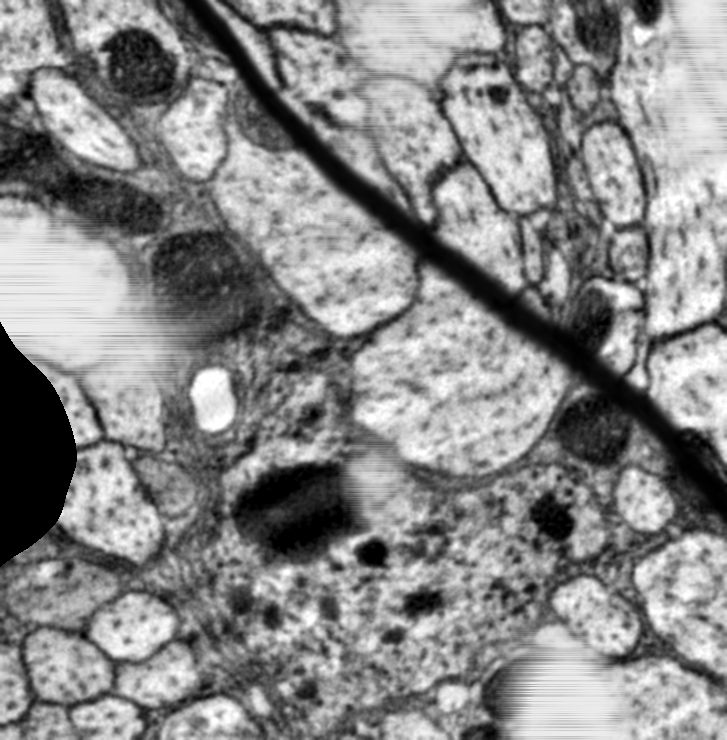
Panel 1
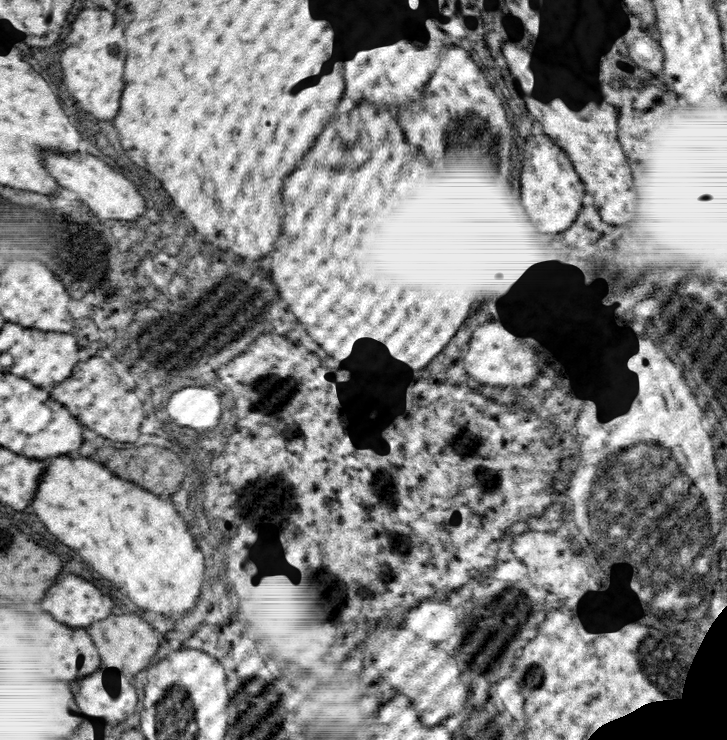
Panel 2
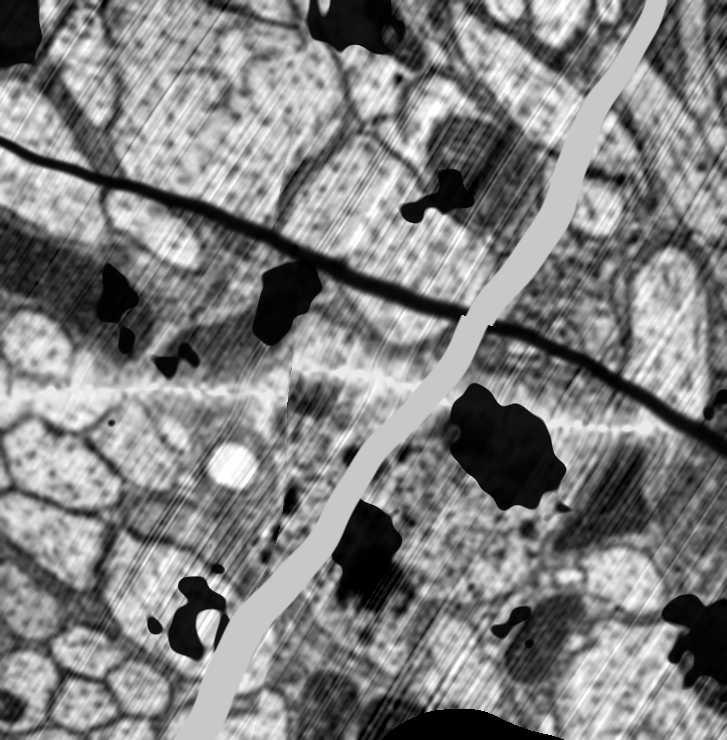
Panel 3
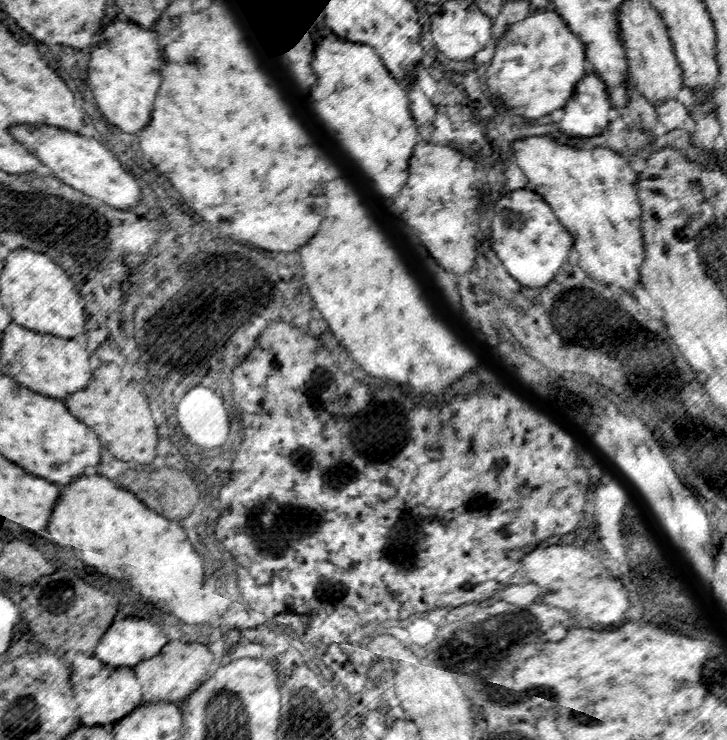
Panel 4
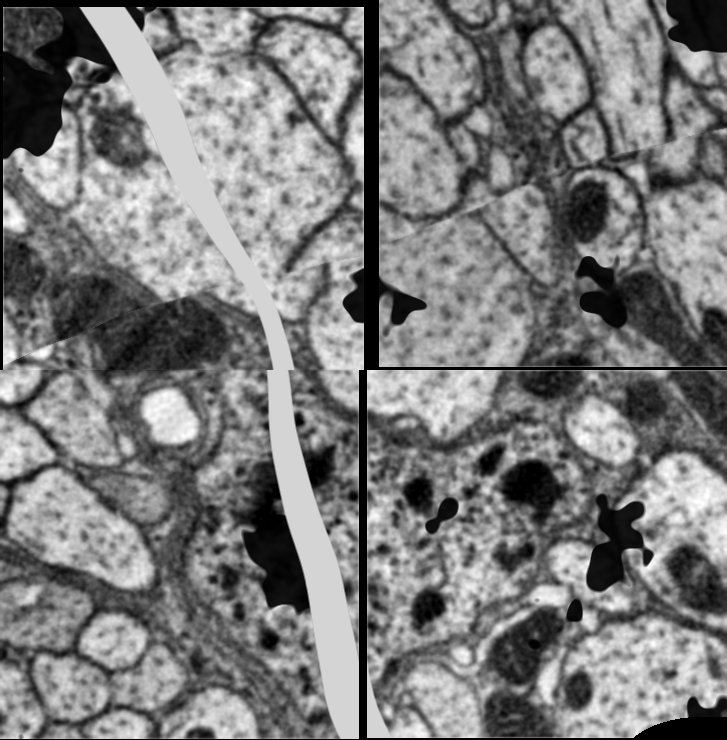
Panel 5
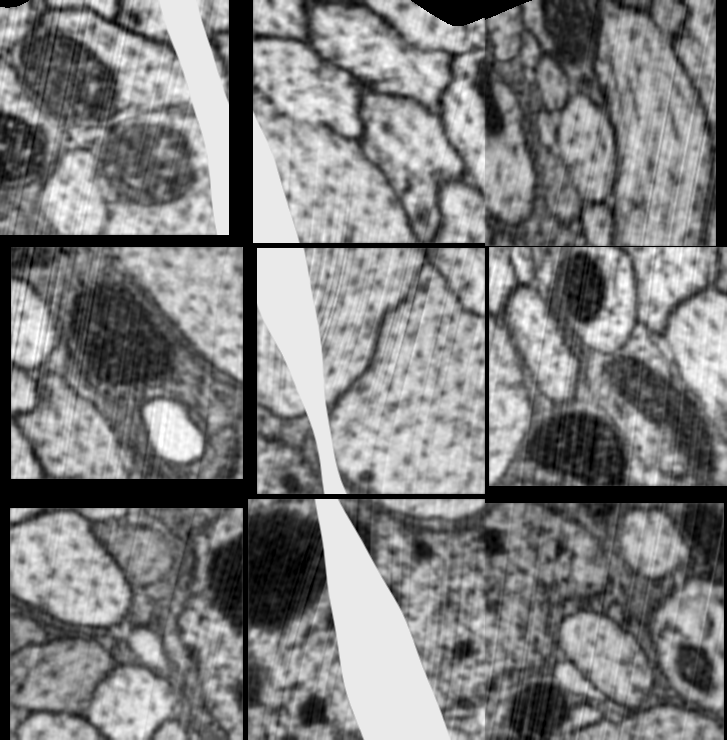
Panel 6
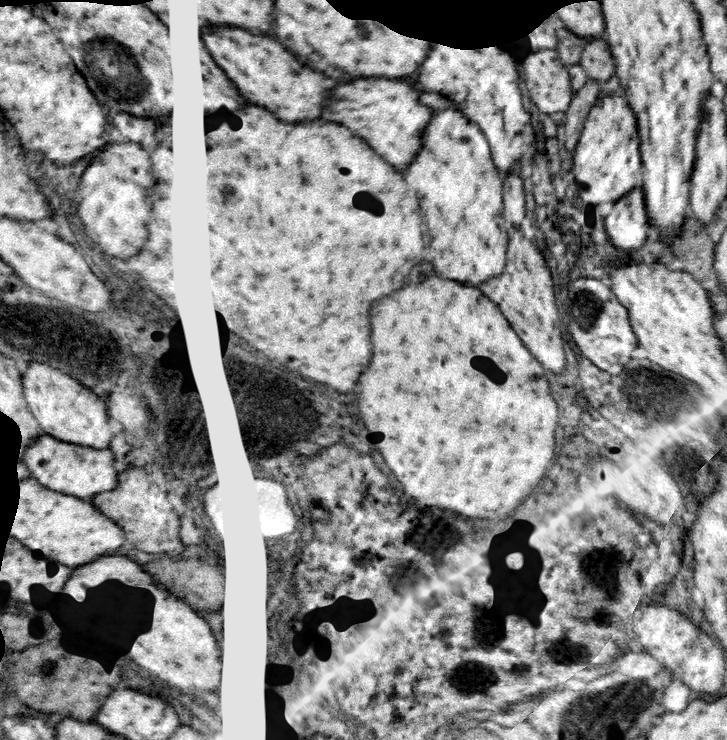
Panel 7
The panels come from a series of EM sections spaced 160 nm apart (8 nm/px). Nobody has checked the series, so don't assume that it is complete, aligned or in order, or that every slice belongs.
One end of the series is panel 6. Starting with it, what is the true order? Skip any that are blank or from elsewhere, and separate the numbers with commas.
6, 1, 5, 7, 4, 2, 3

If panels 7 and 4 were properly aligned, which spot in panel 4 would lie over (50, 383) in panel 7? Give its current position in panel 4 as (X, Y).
(25, 258)

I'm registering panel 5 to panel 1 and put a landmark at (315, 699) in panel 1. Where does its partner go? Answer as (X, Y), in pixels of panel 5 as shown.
(294, 684)

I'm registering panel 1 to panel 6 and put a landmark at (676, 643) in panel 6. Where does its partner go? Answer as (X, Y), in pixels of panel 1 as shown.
(672, 603)

